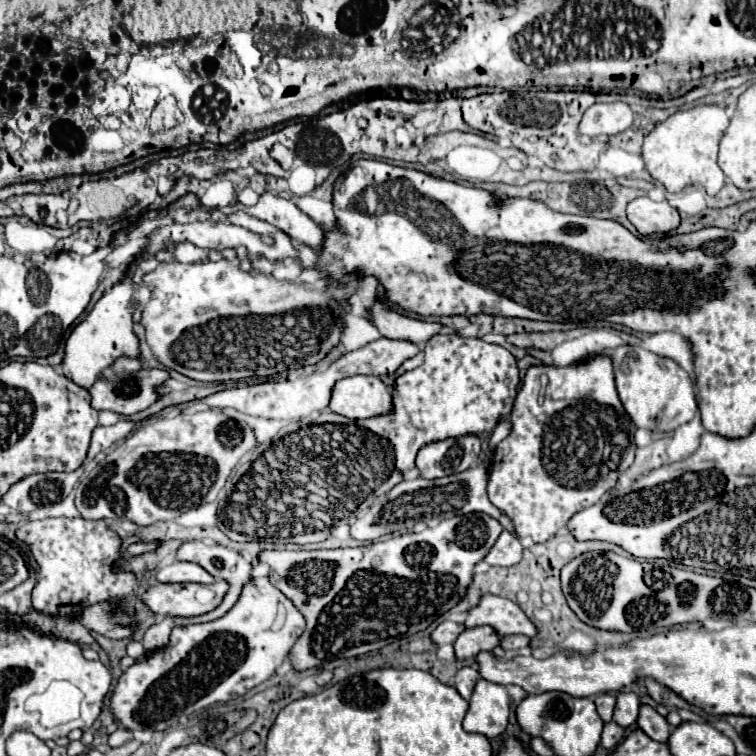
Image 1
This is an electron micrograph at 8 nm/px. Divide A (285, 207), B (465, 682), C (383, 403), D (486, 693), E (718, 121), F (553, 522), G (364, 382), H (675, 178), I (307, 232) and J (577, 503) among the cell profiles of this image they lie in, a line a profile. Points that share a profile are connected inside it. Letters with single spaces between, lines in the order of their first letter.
A I
B
C G
D
E H
F J

